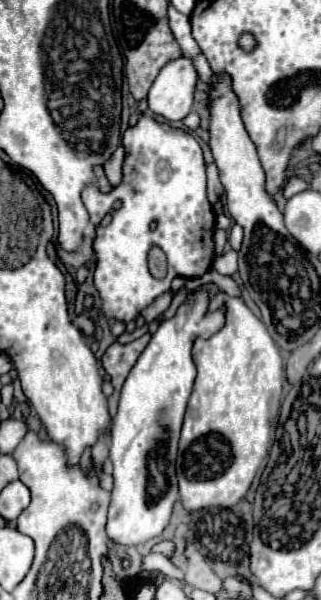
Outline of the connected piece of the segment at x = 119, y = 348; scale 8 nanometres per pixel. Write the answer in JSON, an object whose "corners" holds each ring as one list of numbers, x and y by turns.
{"corners":[[144,334,142,338,138,338,138,340,130,342,130,344,114,342,114,344,110,344,110,348,102,356,102,366,112,376,112,386,114,386,114,394,110,396,110,414,112,416,116,414,116,404,118,404,120,388,122,388,130,368,134,366,134,362,138,360,142,350,146,348,148,340,150,340,150,334]]}

